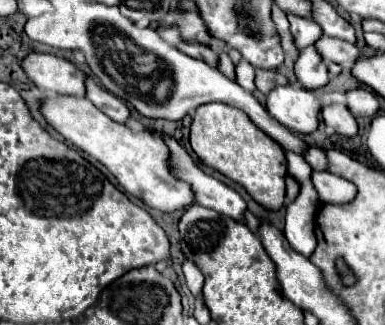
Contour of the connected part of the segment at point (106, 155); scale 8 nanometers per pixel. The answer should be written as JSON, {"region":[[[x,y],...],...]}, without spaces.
{"region":[[[73,95],[45,97],[41,103],[41,115],[69,143],[73,143],[75,147],[97,159],[101,165],[105,165],[115,175],[119,185],[129,195],[141,199],[145,205],[165,213],[193,205],[193,195],[189,195],[189,185],[169,175],[169,165],[167,165],[169,149],[165,147],[159,135],[153,135],[149,131],[133,133],[125,123],[109,119],[103,111],[93,107],[93,103],[89,103],[89,99],[85,97],[73,97]]]}

